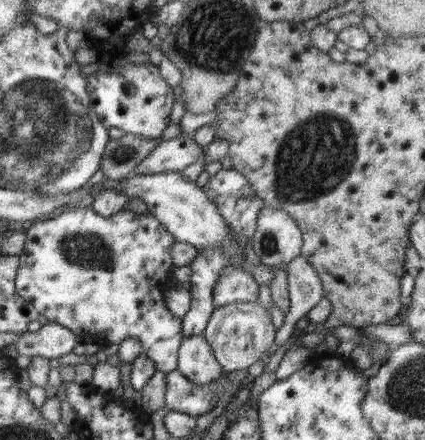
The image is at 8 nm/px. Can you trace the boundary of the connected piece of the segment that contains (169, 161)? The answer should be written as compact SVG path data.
M181 133L170 140L160 140L148 157L134 169L135 173L181 172L201 159L204 147L198 145L192 134Z

